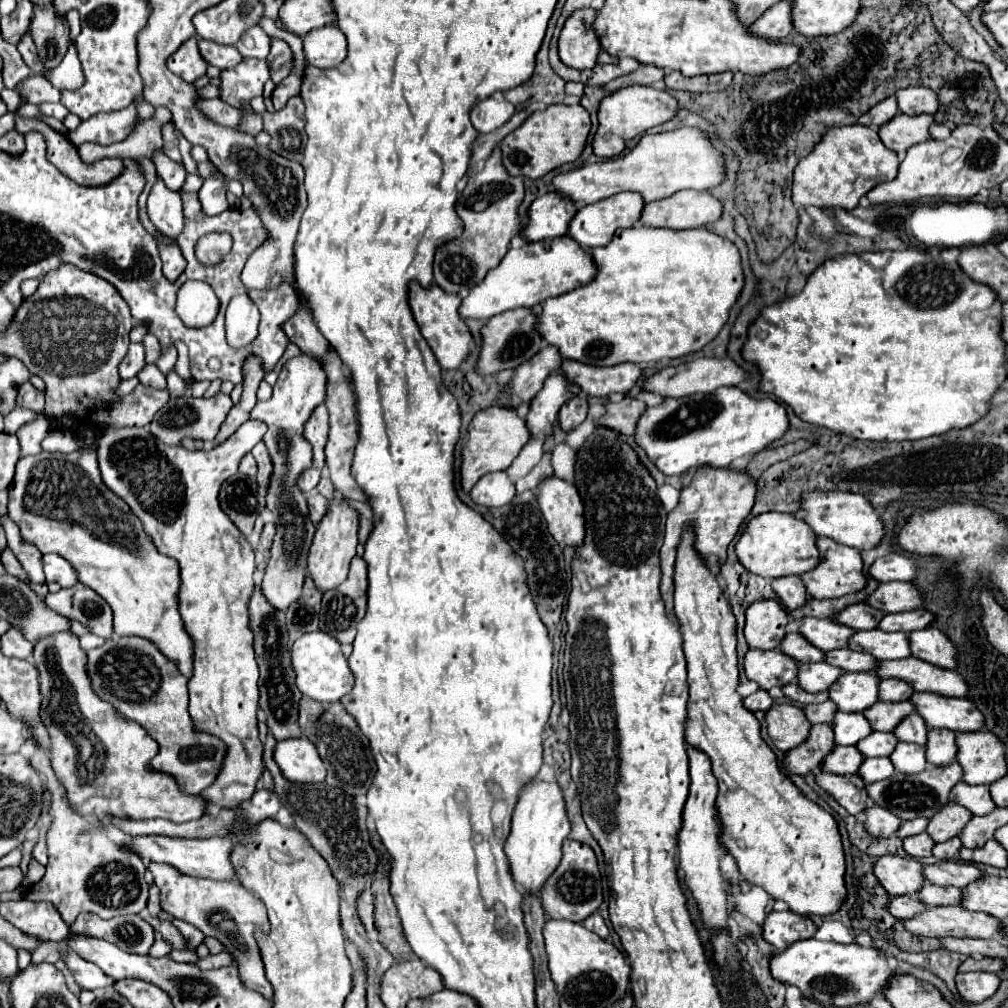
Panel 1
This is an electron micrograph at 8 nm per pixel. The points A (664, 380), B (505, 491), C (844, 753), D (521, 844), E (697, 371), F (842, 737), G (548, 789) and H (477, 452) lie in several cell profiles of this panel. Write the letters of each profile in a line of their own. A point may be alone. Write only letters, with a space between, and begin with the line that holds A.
A E
B
C
D G
F
H

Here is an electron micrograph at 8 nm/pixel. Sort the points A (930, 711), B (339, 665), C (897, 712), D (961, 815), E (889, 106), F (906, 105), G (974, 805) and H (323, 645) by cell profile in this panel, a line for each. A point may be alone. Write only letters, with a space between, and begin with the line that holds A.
A
B H
C
D
E
F
G

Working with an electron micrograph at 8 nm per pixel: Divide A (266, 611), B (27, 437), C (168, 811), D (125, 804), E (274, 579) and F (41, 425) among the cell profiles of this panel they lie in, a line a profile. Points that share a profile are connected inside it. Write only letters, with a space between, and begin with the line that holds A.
A
B F
C D
E

